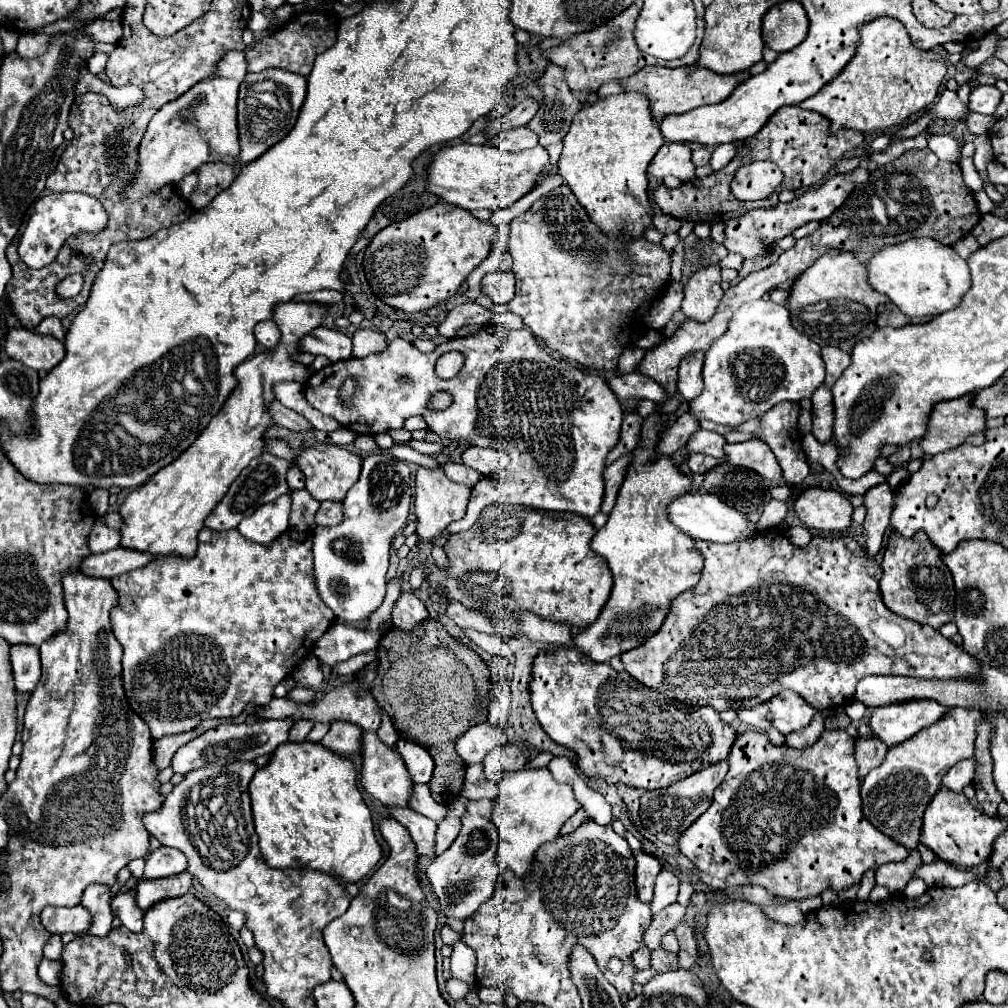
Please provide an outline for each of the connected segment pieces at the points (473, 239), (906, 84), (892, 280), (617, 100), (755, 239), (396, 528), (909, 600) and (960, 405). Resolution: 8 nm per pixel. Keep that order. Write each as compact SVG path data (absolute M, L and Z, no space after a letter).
M439 203L381 229L365 249L363 271L373 295L385 305L405 313L427 311L457 293L467 275L489 255L493 239L493 223L483 223L461 207Z
M879 17L859 31L855 57L845 65L835 81L823 85L815 97L799 103L801 109L819 111L831 121L831 133L841 127L863 133L885 131L901 125L907 117L927 109L947 73L944 62L935 51L915 49L905 25L899 19Z
M931 237L909 239L897 245L885 245L867 263L867 283L889 297L903 315L925 317L941 315L959 305L961 297L969 291L967 261L961 259L953 247L943 245Z
M617 93L595 101L593 105L575 113L569 133L563 139L563 153L557 163L559 175L567 181L579 203L587 209L591 221L601 227L607 235L619 237L643 237L645 227L653 219L653 209L647 197L647 165L663 145L663 137L657 121L651 115L649 99L643 93Z
M857 167L851 173L843 173L843 175L835 175L831 179L827 179L821 187L811 189L803 195L797 195L793 201L789 203L777 203L775 207L767 207L767 209L753 209L747 211L743 217L731 219L725 223L725 247L731 253L739 253L743 255L743 259L751 259L761 255L763 251L767 251L767 247L771 247L777 239L791 235L797 227L809 223L811 219L827 219L847 197L849 193L861 183L869 179L869 169Z
M371 453L363 459L363 471L359 481L347 491L343 499L343 521L337 527L323 531L317 527L313 533L313 577L323 603L333 611L339 623L365 621L385 599L387 591L387 569L389 569L389 547L391 539L403 529L411 507L411 471L405 461L391 457L389 453Z
M917 531L911 539L893 533L889 537L889 545L883 555L881 567L883 567L883 577L879 581L881 595L885 605L893 613L917 621L921 625L931 625L935 629L953 621L955 609L953 577L947 565L941 561L941 551L929 541L929 537L923 531Z
M967 393L967 397L957 397L955 401L941 401L939 405L935 405L931 417L929 417L929 427L927 427L927 437L921 439L921 449L925 455L937 455L943 453L947 449L953 449L957 445L963 443L971 443L971 445L981 445L985 441L983 431L987 429L987 417L983 413L983 409L971 405L975 393Z

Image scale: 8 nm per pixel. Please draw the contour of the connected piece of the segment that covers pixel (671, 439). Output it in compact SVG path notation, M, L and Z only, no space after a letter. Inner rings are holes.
M685 411L659 439L657 451L663 455L673 455L677 449L685 447L691 433L695 433L699 429L699 419L691 417L689 411Z

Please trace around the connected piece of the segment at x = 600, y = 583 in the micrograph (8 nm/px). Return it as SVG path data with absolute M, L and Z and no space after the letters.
M495 503L481 511L471 529L449 535L449 541L445 543L449 567L441 569L433 565L427 583L437 595L445 595L449 601L459 601L469 609L479 609L481 613L487 613L487 607L495 605L515 617L529 611L537 617L565 623L569 627L589 627L599 617L613 587L607 563L589 547L593 535L595 527L591 521L575 513L543 513L521 505Z

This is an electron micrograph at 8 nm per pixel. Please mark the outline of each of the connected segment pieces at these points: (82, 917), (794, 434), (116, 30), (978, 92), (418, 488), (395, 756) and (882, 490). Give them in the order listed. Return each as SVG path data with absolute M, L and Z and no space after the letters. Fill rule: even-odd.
M49 905L41 911L41 923L51 933L83 935L83 933L87 933L87 929L91 925L91 913L87 913L87 909L83 909L83 905L75 905L75 907Z
M785 401L775 405L775 409L763 413L763 417L759 419L761 425L755 433L757 439L765 441L771 447L783 469L785 481L791 485L803 483L803 479L809 475L809 463L801 447L797 419L799 403Z
M93 21L91 25L87 25L83 29L83 33L87 33L87 37L91 37L91 41L95 41L95 43L119 41L121 21Z
M977 85L969 93L969 107L975 113L993 115L1001 101L1001 91L995 85Z
M419 467L417 469L417 477L415 477L415 517L419 521L417 533L423 541L431 541L435 535L439 535L451 521L461 519L465 515L465 507L469 503L469 495L471 489L467 485L459 485L455 481L451 481L443 467L435 467L435 469L427 469L427 467Z
M365 733L363 735L363 769L361 769L361 785L367 793L371 793L375 799L379 799L387 807L409 807L409 797L413 791L411 775L407 773L407 767L403 765L403 759L395 749L389 745L383 745L379 741L377 733Z
M889 483L875 485L865 493L865 507L867 517L863 523L863 537L865 537L865 553L869 559L873 559L881 551L885 529L889 527L889 515L891 515L891 503L893 503L893 491Z

